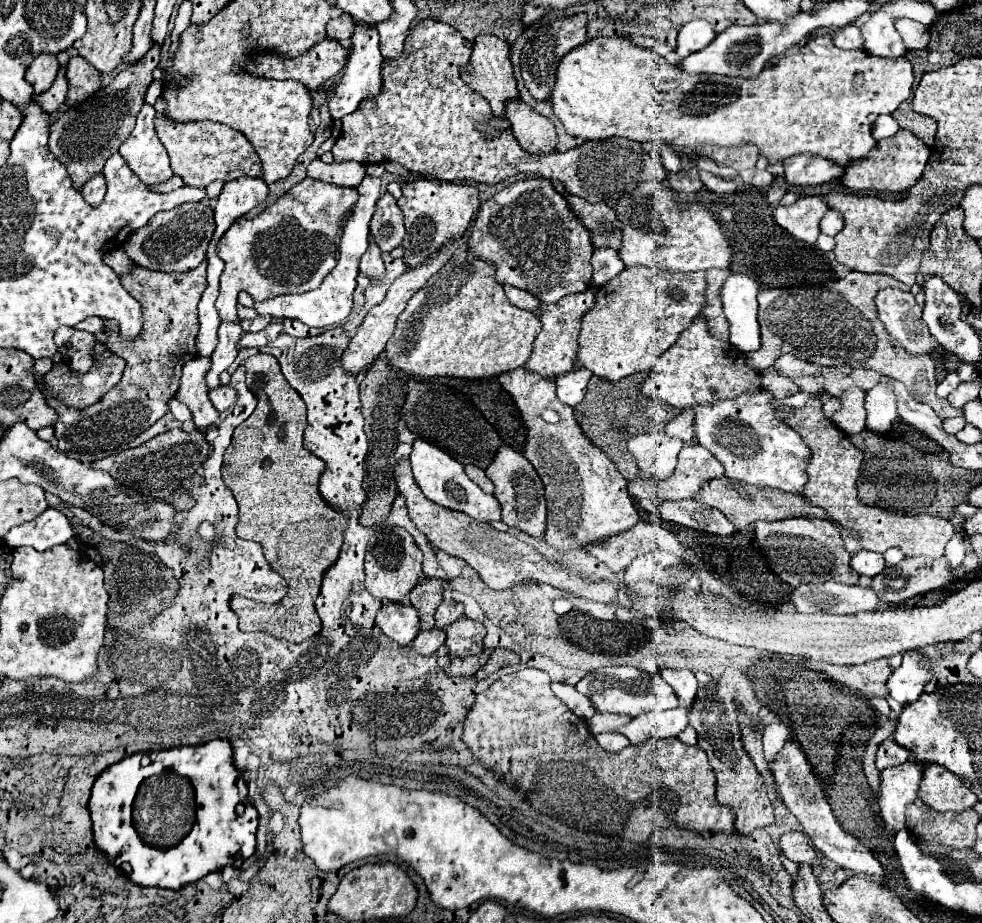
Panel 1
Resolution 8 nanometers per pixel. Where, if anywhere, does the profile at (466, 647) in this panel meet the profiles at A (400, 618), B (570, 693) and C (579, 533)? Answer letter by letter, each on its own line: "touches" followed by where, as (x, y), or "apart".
A: apart
B: apart
C: apart

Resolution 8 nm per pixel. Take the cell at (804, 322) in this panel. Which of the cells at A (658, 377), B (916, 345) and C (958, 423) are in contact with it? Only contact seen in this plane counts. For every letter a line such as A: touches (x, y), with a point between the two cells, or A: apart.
A: touches (748, 366)
B: touches (889, 332)
C: touches (952, 417)

